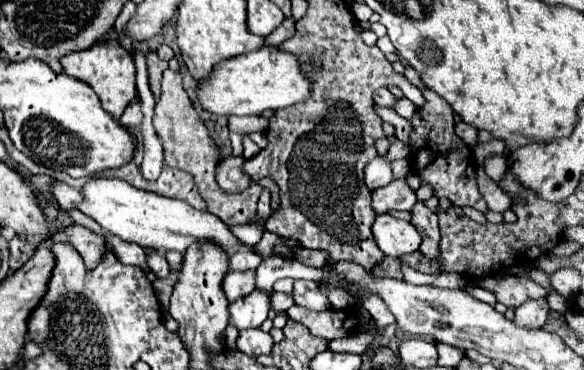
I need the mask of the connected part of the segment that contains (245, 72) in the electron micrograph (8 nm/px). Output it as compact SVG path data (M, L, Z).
M261 46L255 52L233 56L215 66L211 78L207 78L197 92L201 106L207 112L221 116L249 116L265 110L279 110L305 102L311 96L311 78L301 70L297 54L285 52L279 46Z

